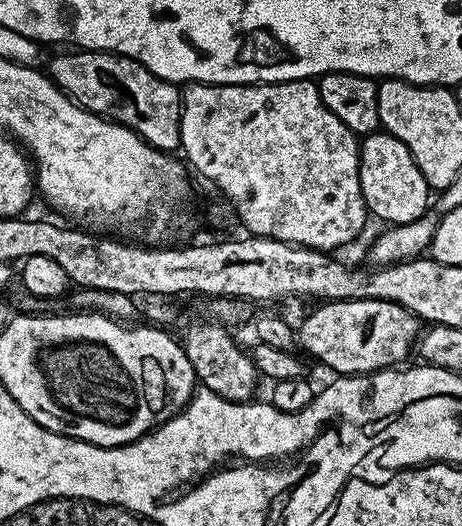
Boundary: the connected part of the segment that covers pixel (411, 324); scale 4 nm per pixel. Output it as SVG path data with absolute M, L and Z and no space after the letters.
M330 300L321 303L298 326L298 344L316 360L333 368L340 376L362 376L365 372L378 372L381 368L400 366L408 355L413 355L414 345L422 332L422 321L410 310L398 306L398 302L385 300Z

